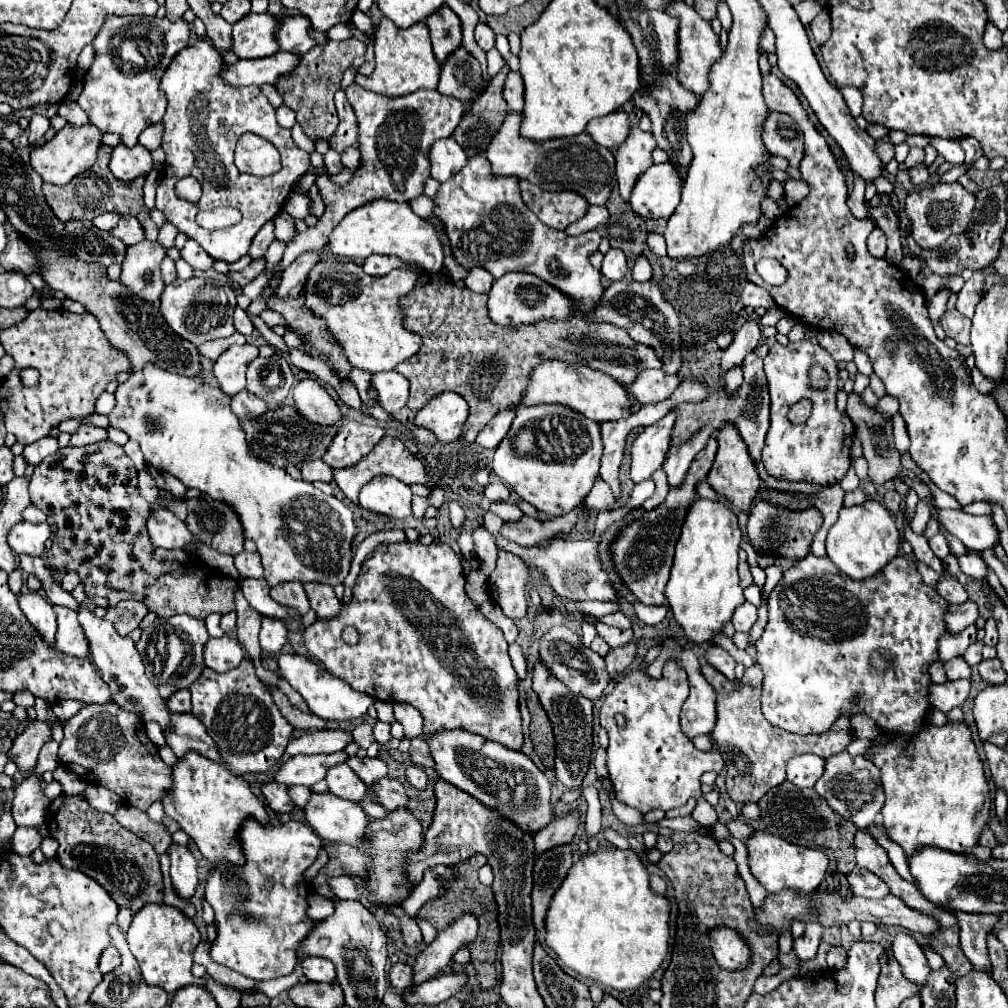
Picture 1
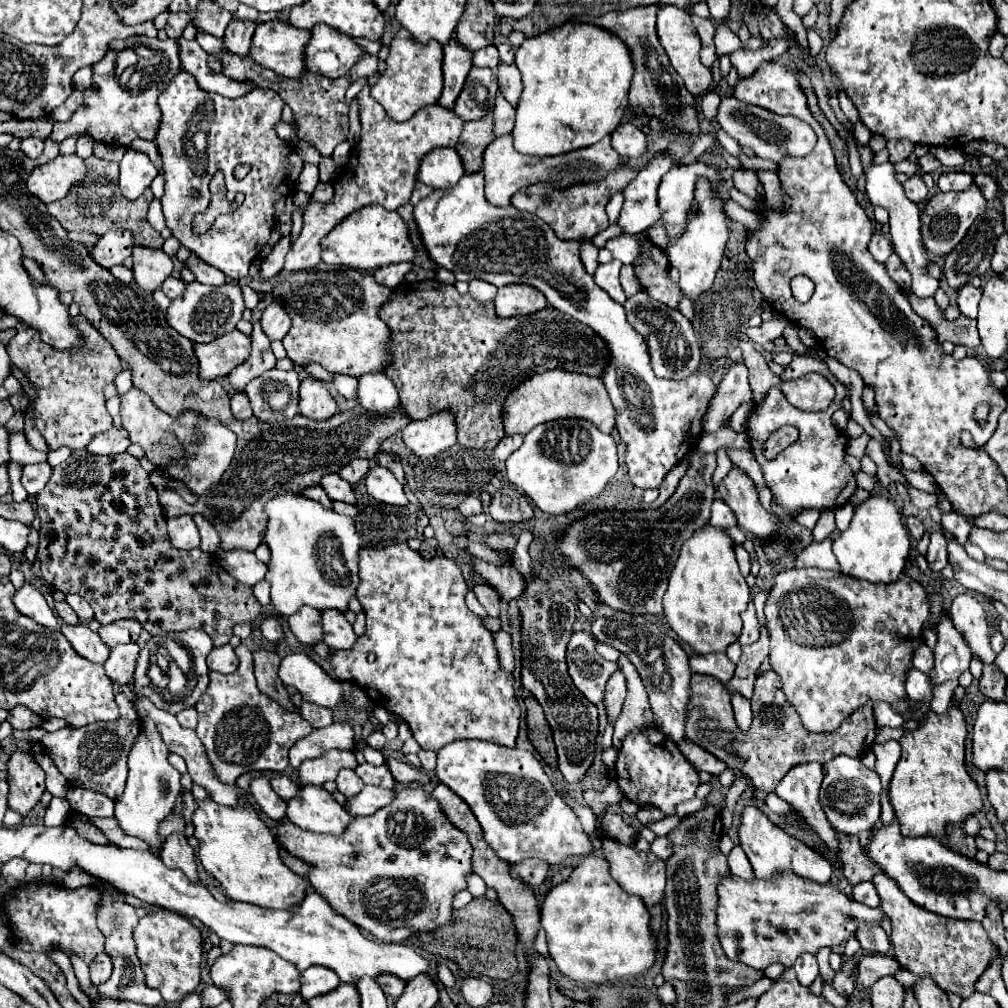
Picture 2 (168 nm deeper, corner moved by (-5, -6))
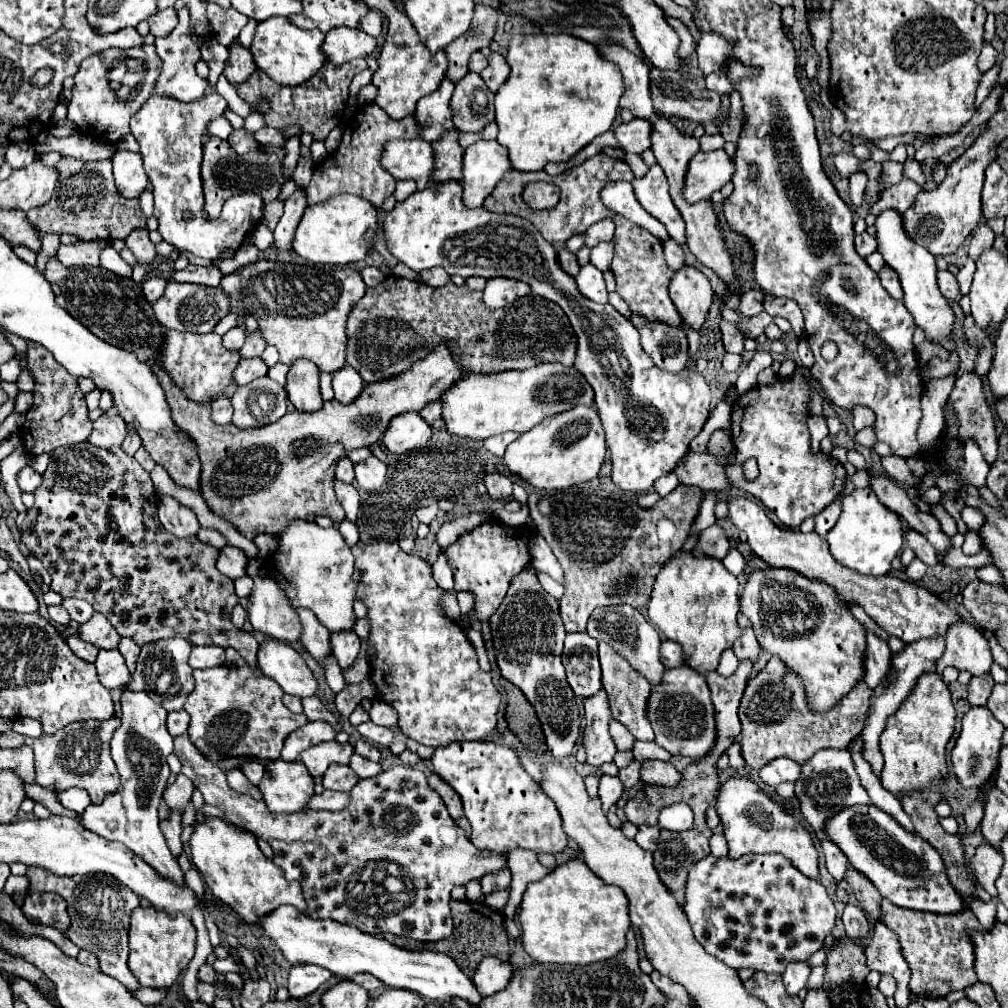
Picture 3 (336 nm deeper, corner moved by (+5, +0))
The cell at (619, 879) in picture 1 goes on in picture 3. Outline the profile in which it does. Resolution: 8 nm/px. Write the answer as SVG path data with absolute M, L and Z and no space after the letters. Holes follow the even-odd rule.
M581 858L559 864L537 882L529 882L519 906L523 926L523 948L541 964L587 966L621 954L627 946L625 934L631 926L629 902L621 888L605 884Z

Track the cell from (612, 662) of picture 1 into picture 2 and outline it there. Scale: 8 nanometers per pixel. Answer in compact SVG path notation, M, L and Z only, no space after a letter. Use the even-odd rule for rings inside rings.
M617 670L611 680L607 682L607 688L605 688L605 706L607 706L607 720L611 724L617 722L617 718L621 716L621 708L623 708L623 700L625 700L625 678L623 678L623 672Z

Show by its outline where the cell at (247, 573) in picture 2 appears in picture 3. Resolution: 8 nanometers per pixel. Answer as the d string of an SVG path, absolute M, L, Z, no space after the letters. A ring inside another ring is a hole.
M225 546L219 550L219 558L217 558L217 568L227 574L229 578L241 578L247 574L247 566L249 566L249 556L235 548L235 546Z

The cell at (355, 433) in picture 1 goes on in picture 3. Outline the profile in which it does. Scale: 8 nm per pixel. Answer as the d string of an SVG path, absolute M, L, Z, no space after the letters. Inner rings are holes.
M341 458L341 460L337 462L337 466L335 466L335 478L337 478L337 480L343 480L343 482L347 482L347 484L353 482L355 474L353 474L353 462L351 462L349 458Z

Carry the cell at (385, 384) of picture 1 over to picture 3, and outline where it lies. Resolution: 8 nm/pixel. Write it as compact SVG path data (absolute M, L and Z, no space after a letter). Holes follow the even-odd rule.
M343 366L333 374L333 390L335 390L335 400L341 404L351 404L363 390L365 390L363 378L353 370L351 366Z

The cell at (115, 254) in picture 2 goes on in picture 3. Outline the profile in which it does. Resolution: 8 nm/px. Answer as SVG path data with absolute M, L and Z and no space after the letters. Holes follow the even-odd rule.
M79 240L77 244L61 246L57 250L57 258L63 262L63 266L99 266L99 254L109 244L109 240Z

